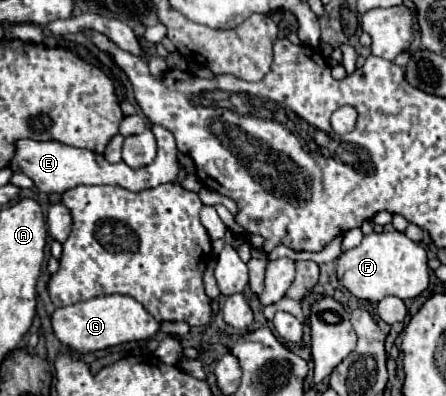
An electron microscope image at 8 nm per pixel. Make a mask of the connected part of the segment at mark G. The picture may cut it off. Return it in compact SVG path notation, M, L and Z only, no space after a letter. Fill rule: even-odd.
M121 294L97 296L85 302L57 308L51 314L51 326L55 338L65 348L75 350L77 354L89 354L95 350L103 350L133 340L149 340L159 330L159 322L155 322L155 318L151 318L151 314L147 314L147 310L139 306L139 302L135 302L131 296L121 296Z

